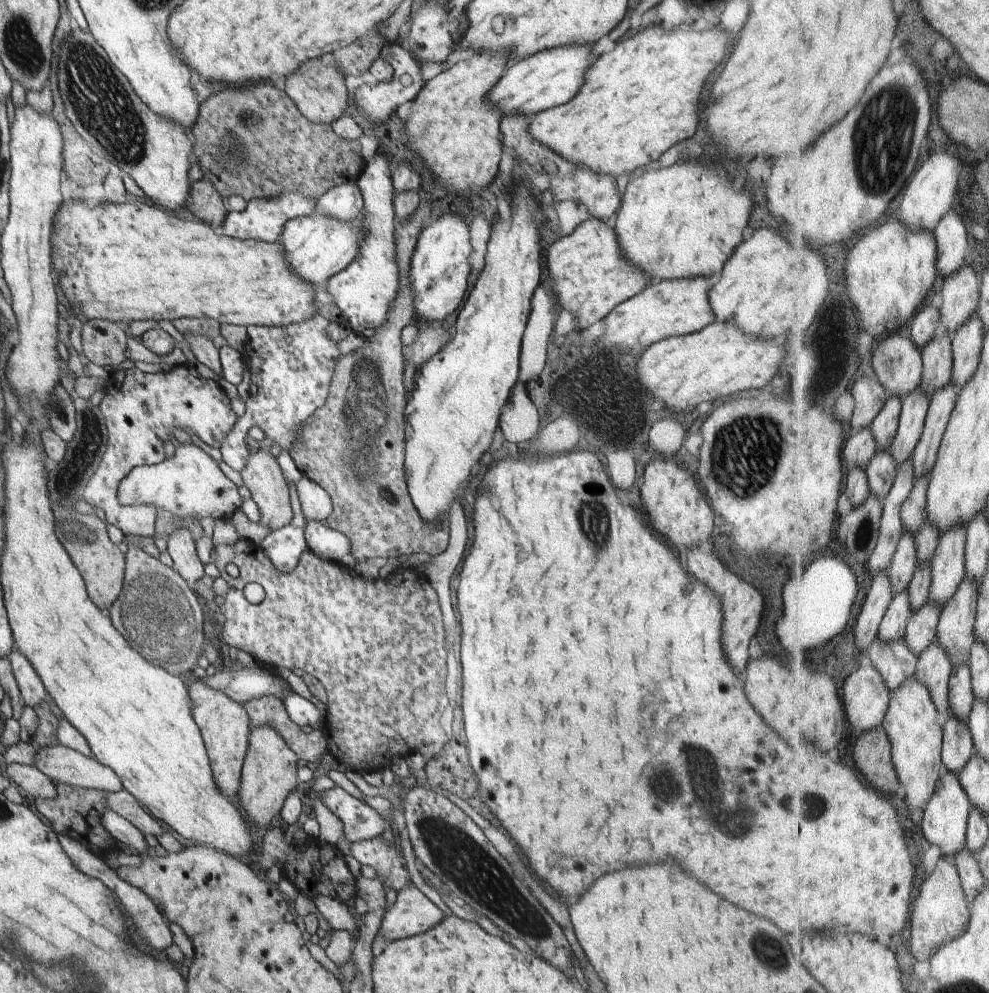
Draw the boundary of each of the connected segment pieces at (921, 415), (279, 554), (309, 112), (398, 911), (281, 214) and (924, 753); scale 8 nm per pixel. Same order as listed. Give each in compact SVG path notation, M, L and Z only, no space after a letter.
M921 388L905 396L904 399L899 433L889 450L900 465L912 459L918 445L921 444L933 401L932 397Z
M294 504L294 520L285 527L271 531L260 547L270 562L282 573L291 573L298 564L300 555L308 548L305 539L307 522L302 518L300 504Z
M318 58L303 62L285 81L286 94L297 104L300 112L313 123L331 123L342 116L348 108L348 91L344 83L344 76L336 66L334 60L325 65Z
M410 882L397 891L395 903L383 916L378 935L392 941L413 937L434 928L444 917L442 910Z
M288 191L272 199L250 199L242 211L229 210L220 231L224 235L240 240L252 239L276 243L281 237L284 225L290 219L307 217L315 212L316 199L309 199L297 191Z
M916 677L906 681L896 692L893 698L886 722L885 729L891 736L894 748L893 755L898 767L899 777L903 784L903 794L906 797L910 810L926 810L934 795L938 792L943 778L950 772L946 766L943 755L945 753L946 724L950 715L944 714L934 700L928 686Z

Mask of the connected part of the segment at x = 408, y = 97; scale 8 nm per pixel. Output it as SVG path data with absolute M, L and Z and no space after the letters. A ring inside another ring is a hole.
M400 45L396 46L396 62L414 62L414 76L400 78L393 74L390 80L379 82L376 86L357 88L358 112L374 123L387 120L400 105L409 105L424 86L415 58Z

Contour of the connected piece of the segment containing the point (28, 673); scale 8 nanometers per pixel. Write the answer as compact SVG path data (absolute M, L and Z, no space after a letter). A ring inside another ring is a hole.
M17 648L9 654L13 675L17 680L24 705L37 707L46 699L47 690L30 661Z

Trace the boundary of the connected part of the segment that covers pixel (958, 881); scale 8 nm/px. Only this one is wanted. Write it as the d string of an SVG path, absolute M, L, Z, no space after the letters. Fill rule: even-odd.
M944 857L936 872L933 872L921 885L920 895L913 902L912 948L920 961L931 958L948 943L963 937L973 920L972 903L966 892L963 876L951 857Z

